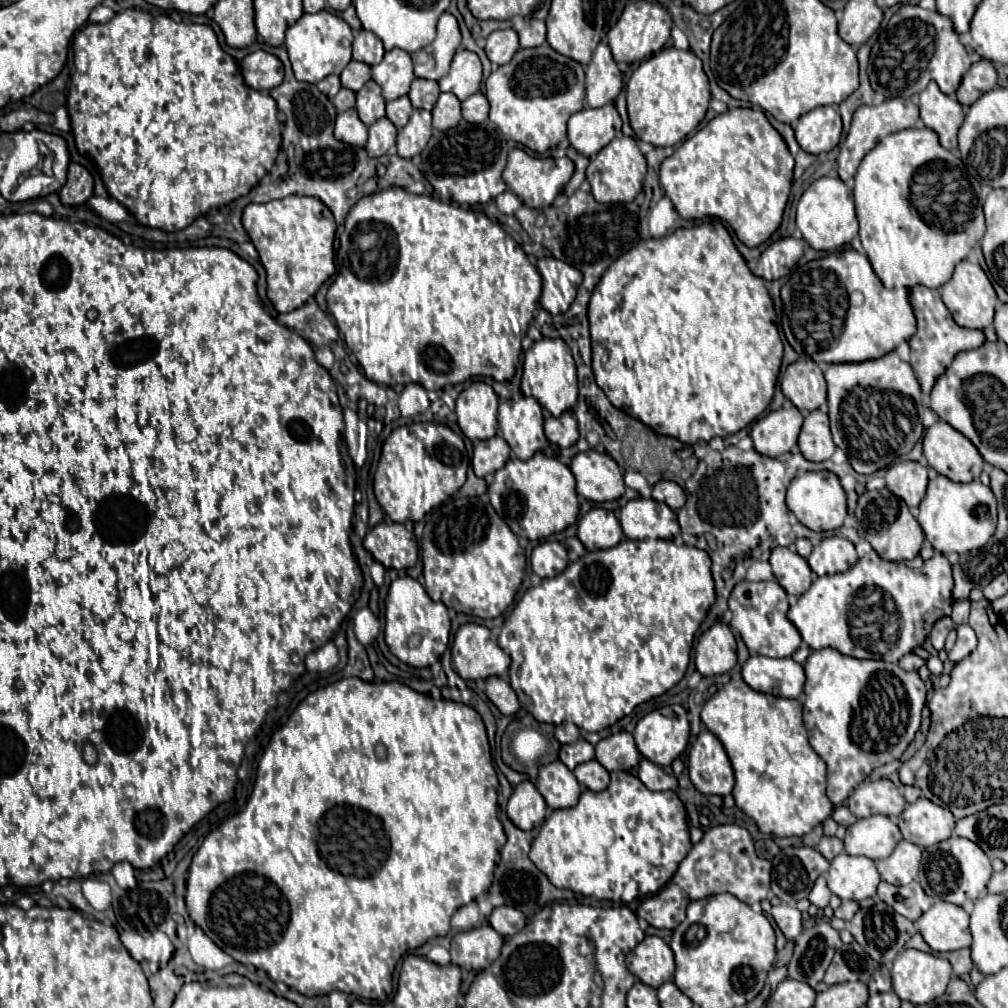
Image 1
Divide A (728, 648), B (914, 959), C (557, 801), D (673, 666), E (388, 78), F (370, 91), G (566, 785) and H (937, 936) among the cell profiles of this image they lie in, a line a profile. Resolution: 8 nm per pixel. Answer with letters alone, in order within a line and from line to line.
A
B
C G
D
E
F
H

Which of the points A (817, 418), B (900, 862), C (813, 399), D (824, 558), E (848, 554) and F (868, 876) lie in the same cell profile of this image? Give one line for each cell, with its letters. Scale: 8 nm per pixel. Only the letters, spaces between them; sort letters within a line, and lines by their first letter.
A
B
C
D E
F

